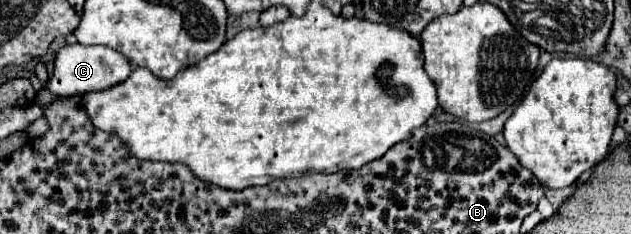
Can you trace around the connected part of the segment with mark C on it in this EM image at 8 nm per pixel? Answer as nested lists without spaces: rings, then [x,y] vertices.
[[[69,44],[63,46],[57,56],[55,56],[55,72],[49,78],[47,86],[39,92],[37,102],[39,106],[47,106],[47,98],[51,98],[51,94],[55,94],[57,98],[67,98],[73,94],[87,94],[87,92],[95,92],[95,90],[107,90],[119,82],[123,82],[123,78],[127,78],[131,74],[133,66],[127,62],[127,58],[123,58],[123,54],[119,54],[117,50],[111,50],[107,46],[83,46],[83,44]]]

